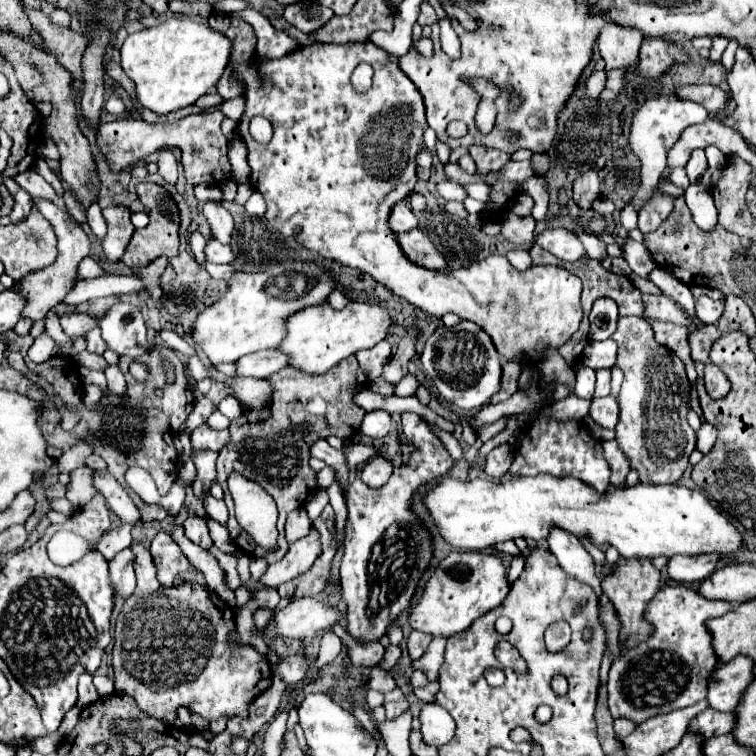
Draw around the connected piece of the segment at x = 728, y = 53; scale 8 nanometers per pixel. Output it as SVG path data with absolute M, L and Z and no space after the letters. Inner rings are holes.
M729 42L727 50L723 52L723 60L721 60L721 64L723 64L725 72L731 72L733 64L735 64L735 50L737 50L737 46L739 46L737 42Z

